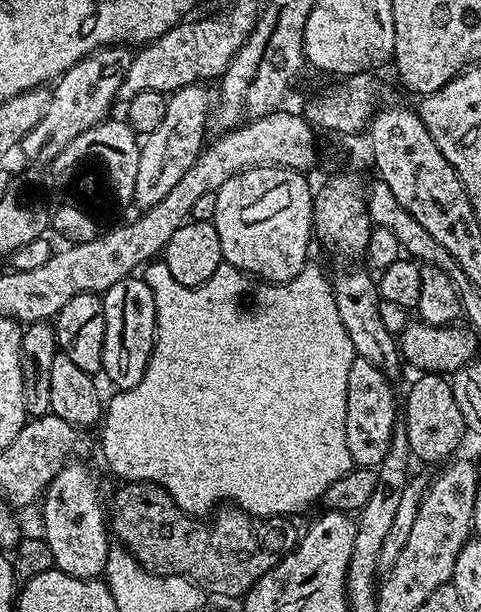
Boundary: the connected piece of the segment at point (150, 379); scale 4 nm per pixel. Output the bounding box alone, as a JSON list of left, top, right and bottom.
[98,260,357,518]

